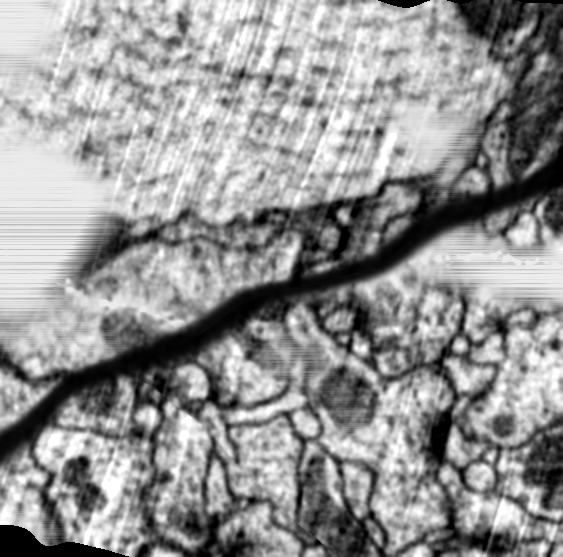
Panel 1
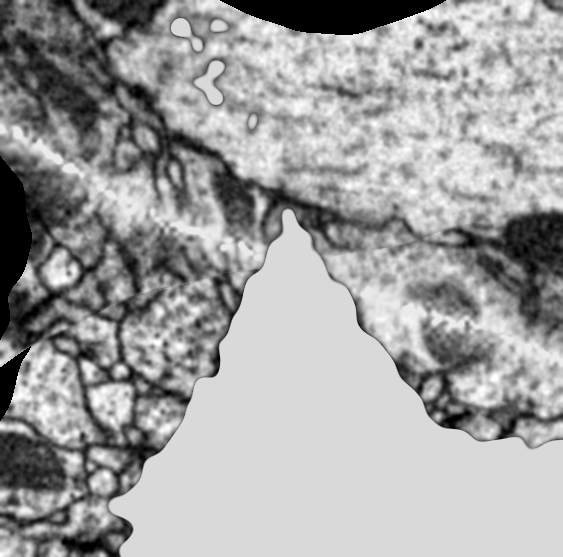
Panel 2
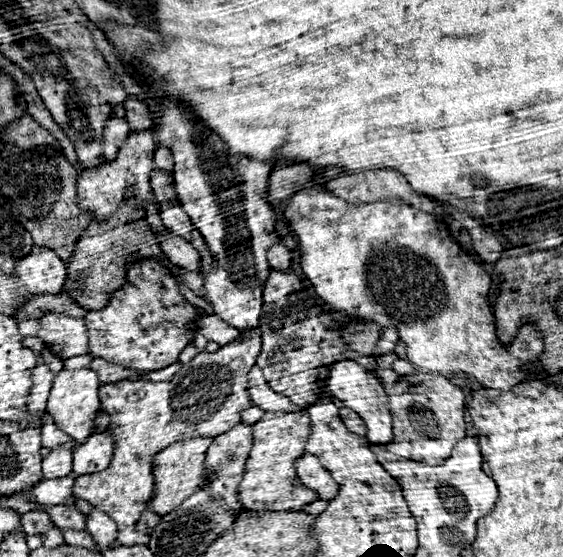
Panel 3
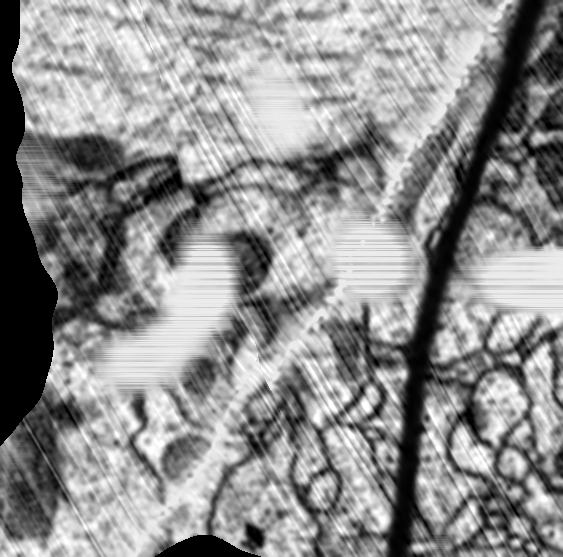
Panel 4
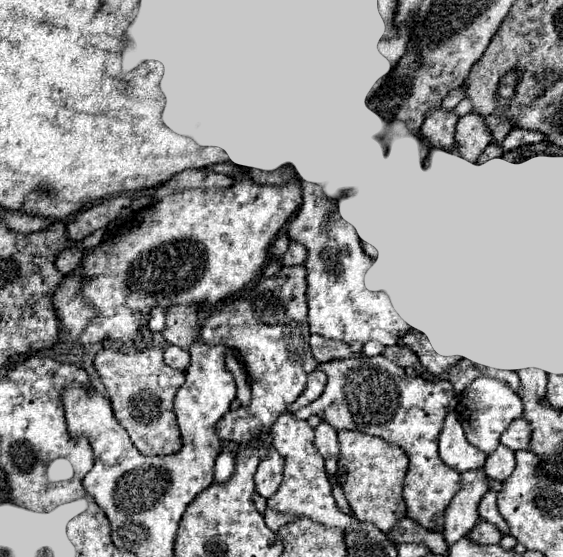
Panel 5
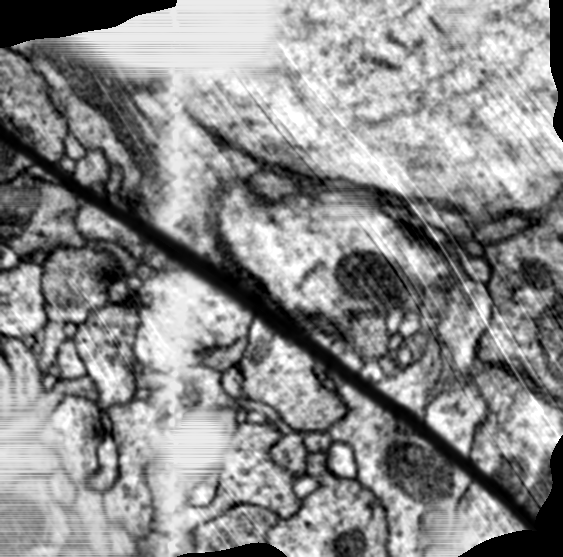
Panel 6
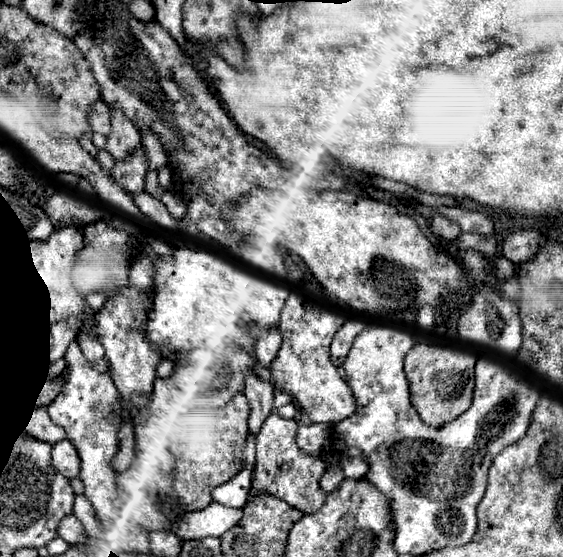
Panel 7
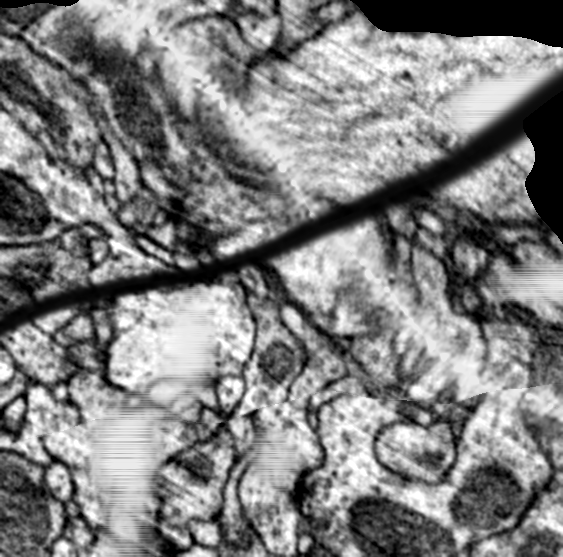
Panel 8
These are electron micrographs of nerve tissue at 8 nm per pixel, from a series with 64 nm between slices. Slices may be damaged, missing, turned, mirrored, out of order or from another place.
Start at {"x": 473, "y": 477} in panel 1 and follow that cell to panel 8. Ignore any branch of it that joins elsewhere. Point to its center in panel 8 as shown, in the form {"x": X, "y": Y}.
{"x": 59, "y": 477}

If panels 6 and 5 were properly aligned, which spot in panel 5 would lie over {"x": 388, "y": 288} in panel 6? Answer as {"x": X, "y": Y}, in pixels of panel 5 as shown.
{"x": 159, "y": 277}

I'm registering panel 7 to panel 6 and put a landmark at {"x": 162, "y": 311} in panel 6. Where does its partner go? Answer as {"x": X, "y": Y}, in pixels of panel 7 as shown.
{"x": 187, "y": 285}

